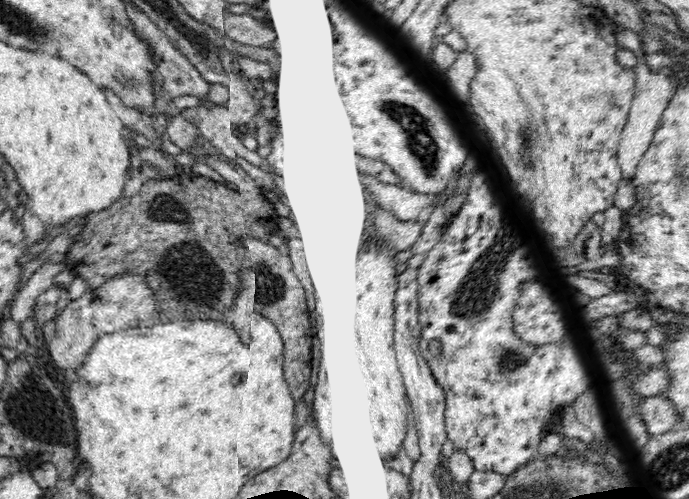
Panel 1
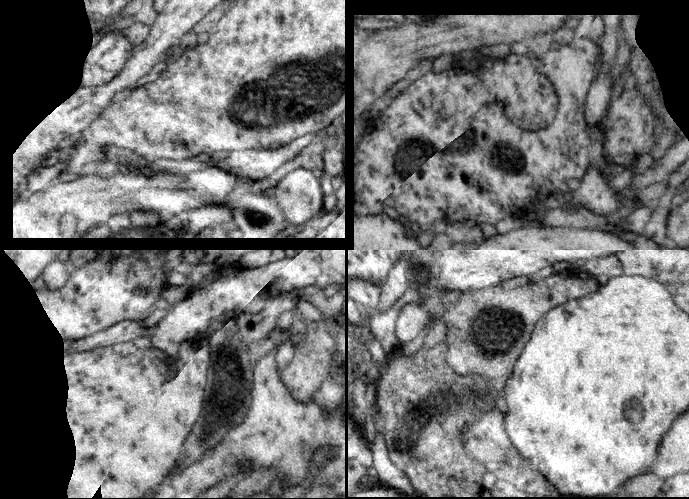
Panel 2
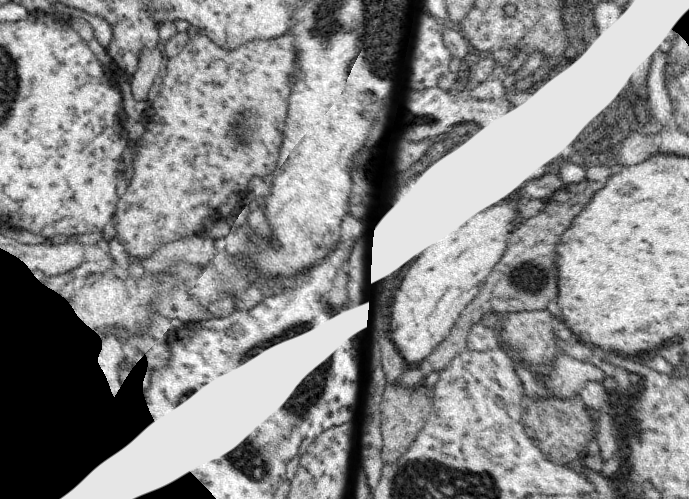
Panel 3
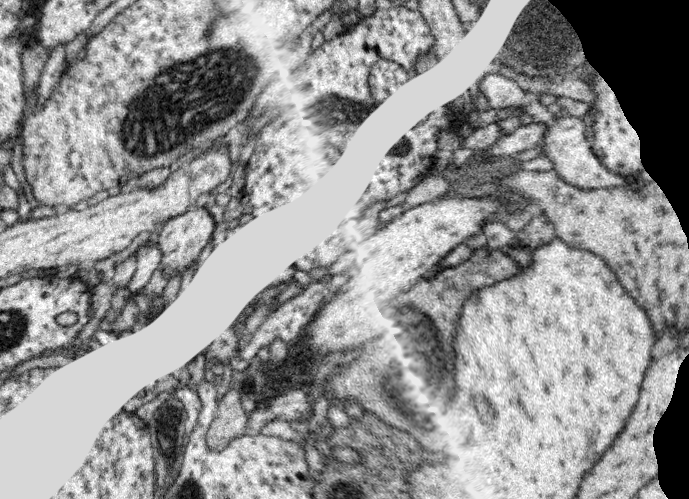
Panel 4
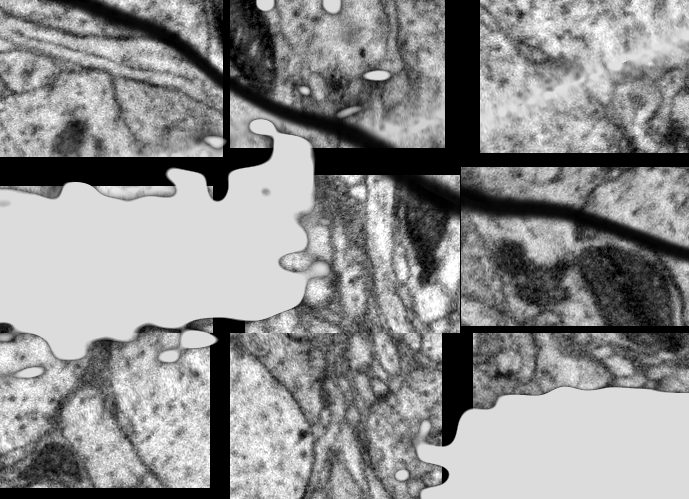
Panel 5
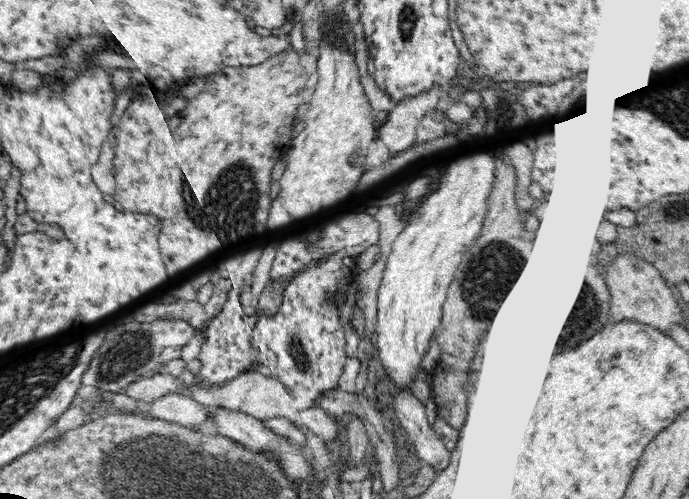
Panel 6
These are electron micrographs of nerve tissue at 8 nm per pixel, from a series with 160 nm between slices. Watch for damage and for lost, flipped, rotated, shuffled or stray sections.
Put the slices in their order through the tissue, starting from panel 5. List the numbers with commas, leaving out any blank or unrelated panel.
5, 3, 6, 4, 2, 1

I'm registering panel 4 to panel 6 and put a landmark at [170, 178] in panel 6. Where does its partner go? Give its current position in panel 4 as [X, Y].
[177, 47]

